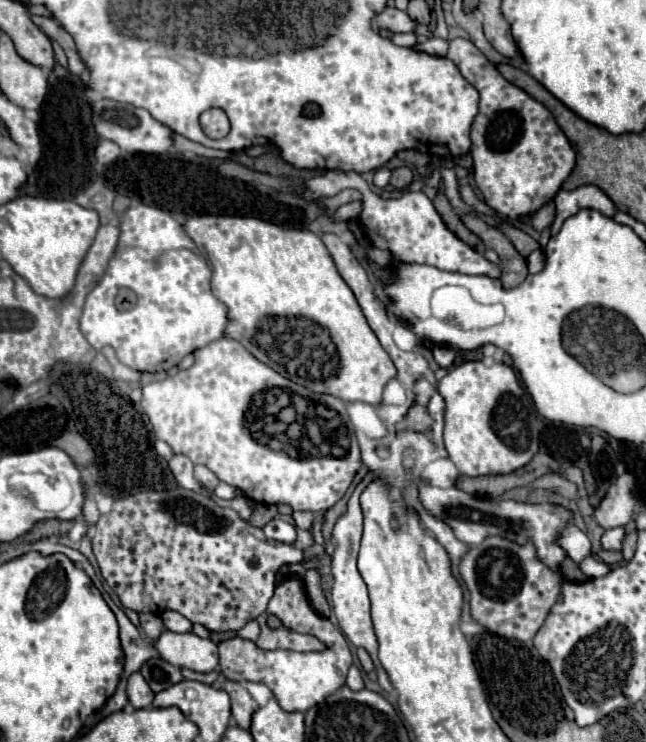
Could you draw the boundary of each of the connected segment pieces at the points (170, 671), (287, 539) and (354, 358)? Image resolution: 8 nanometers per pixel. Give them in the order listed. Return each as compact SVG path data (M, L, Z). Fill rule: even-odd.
M151 658L141 666L141 676L147 680L147 684L151 686L153 692L161 692L177 682L183 680L181 668L165 662L163 658Z
M273 518L269 524L265 524L263 528L265 536L277 542L285 542L285 544L293 544L295 542L295 526L281 520L281 518Z
M203 214L203 216L191 216L185 220L183 224L187 236L197 244L197 248L205 248L207 252L207 260L211 262L213 268L213 280L211 280L211 290L213 294L227 306L227 328L225 328L225 338L237 340L239 344L243 344L257 360L261 360L263 364L271 366L273 370L277 370L281 376L293 380L295 384L301 384L313 392L319 394L333 394L337 398L341 398L343 402L367 402L367 404L381 404L381 394L383 394L383 386L395 378L397 370L389 358L389 354L381 348L381 344L377 344L377 336L373 336L373 332L369 332L369 324L365 324L365 316L361 316L361 308L357 308L357 300L353 296L353 292L349 292L349 286L341 280L337 268L333 268L333 258L329 256L329 252L325 252L325 244L321 244L321 238L307 228L293 228L283 225L271 224L259 218L247 218L247 216L215 216L215 214Z

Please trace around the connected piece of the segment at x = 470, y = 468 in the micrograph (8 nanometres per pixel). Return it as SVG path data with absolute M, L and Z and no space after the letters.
M465 362L447 372L437 390L445 400L445 448L463 476L511 474L533 460L539 450L539 414L513 368Z

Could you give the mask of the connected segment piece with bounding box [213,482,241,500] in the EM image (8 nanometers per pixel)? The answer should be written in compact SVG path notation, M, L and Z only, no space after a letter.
M221 482L215 490L215 496L219 496L219 498L225 498L225 500L229 500L229 498L235 498L235 496L241 496L241 492L237 490L237 488L233 488L233 486L229 486L229 484L225 484L225 482Z

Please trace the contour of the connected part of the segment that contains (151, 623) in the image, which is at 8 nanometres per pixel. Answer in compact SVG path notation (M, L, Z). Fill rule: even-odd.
M139 614L139 620L141 620L141 628L145 630L145 634L153 640L159 638L159 634L163 632L163 622L157 614Z

